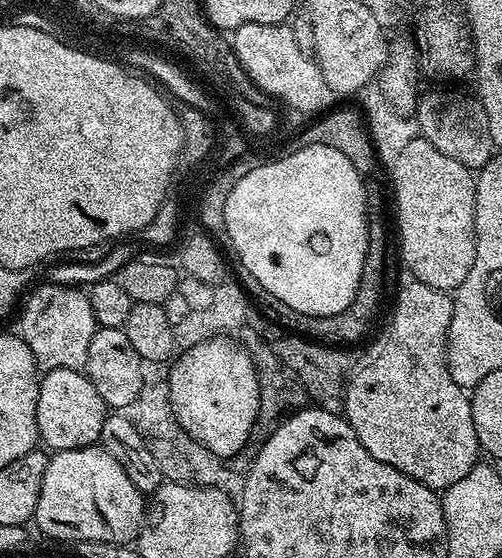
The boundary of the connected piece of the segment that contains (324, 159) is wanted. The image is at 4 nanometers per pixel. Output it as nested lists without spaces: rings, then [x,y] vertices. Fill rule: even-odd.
[[[313,144],[310,148],[300,149],[299,152],[283,154],[282,160],[279,163],[274,163],[274,167],[263,165],[262,171],[254,171],[254,175],[246,175],[246,179],[242,179],[242,183],[238,183],[238,187],[234,187],[234,191],[230,195],[230,207],[226,207],[226,223],[230,223],[230,236],[232,236],[232,245],[234,246],[233,254],[238,263],[246,262],[242,271],[249,278],[260,281],[260,285],[264,285],[264,289],[268,289],[268,293],[272,293],[272,297],[276,297],[276,301],[284,301],[284,305],[288,305],[288,309],[305,315],[340,313],[344,309],[348,309],[348,305],[352,305],[352,301],[356,297],[356,289],[360,285],[360,277],[366,260],[365,199],[364,176],[353,167],[352,162],[348,161],[343,153],[338,153],[326,145]]]

